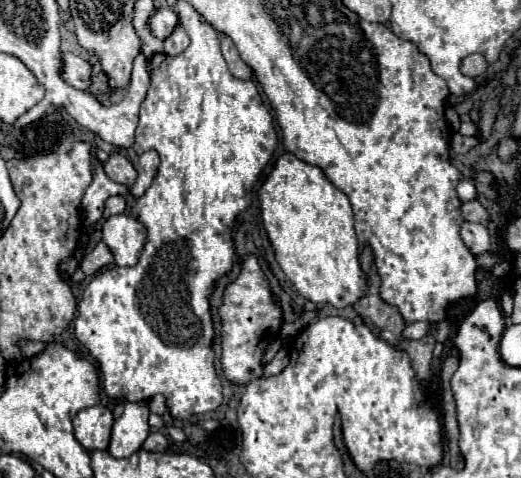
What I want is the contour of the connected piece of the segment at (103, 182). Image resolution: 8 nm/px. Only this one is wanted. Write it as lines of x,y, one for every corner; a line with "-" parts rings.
95,162
95,176
93,176
93,182
89,184
89,188
85,190
85,196
83,196
83,212
85,212
85,224
89,228
93,228
99,218
103,216
103,208
105,208
105,202
109,196
115,196
115,194
129,194
129,188
123,186
123,184
117,184
113,180
107,178
107,174
103,172
103,166
99,162

